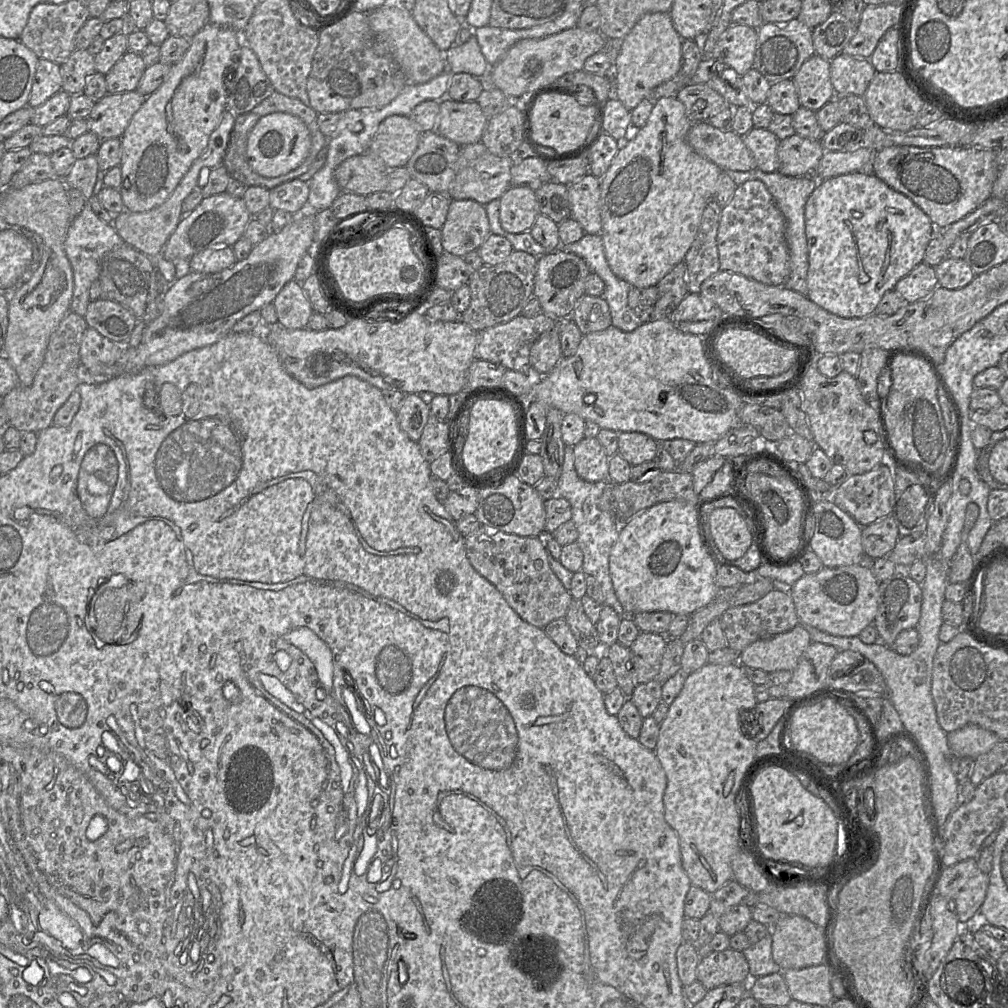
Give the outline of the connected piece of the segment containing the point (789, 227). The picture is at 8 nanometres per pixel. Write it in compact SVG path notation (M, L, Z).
M758 168L752 171L754 172L754 177L765 184L785 219L786 240L790 255L790 275L784 286L806 295L806 277L809 263L805 234L805 205L809 196L818 185L819 180L812 175L790 177L777 171L766 173Z

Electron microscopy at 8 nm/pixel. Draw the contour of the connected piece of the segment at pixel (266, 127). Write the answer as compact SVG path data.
M274 112L261 117L251 130L246 155L254 172L275 178L285 175L301 165L311 147L311 135L305 123L297 116Z

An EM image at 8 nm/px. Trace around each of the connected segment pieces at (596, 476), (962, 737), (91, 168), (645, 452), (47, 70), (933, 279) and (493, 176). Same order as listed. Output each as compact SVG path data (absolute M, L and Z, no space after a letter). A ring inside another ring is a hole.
M584 437L573 446L574 467L581 479L595 483L608 480L609 459L596 437Z
M966 725L947 733L948 746L954 757L977 758L990 751L1001 739L977 725Z
M96 154L76 159L66 176L62 179L67 188L76 188L86 199L93 195L99 171Z
M641 432L619 433L618 453L631 466L654 460L658 442Z
M39 59L28 101L28 106L37 108L62 90L60 65Z
M925 262L917 265L895 285L894 290L899 293L907 303L913 303L928 297L938 287L935 267Z
M482 141L461 145L455 165L455 178L446 194L450 199L472 199L482 205L486 205L494 199L500 199L512 186L511 168L515 161L517 160L514 157L499 157L492 154Z

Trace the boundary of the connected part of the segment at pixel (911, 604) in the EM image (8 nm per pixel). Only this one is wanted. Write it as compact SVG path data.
M905 570L897 571L879 584L878 611L873 626L878 632L878 641L892 647L900 632L916 628L921 613L922 589L921 585L907 575Z

